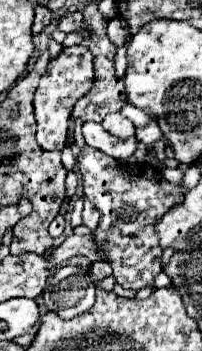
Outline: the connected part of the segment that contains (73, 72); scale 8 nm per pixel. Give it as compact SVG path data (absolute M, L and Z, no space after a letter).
M65 47L55 59L49 61L49 69L39 81L35 91L33 107L37 117L37 143L41 149L53 151L63 149L67 141L67 125L73 111L73 105L79 97L83 97L93 83L93 55L85 47Z

